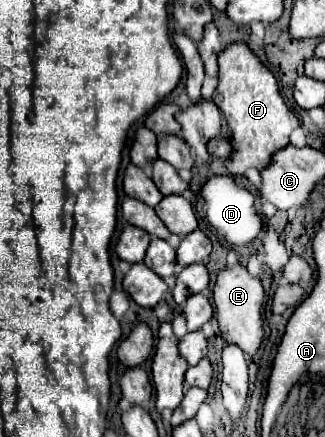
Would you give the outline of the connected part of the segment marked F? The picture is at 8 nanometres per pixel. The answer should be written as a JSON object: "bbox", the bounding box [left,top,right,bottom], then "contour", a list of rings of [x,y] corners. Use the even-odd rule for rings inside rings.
{"bbox":[212,42,300,176],"contour":[[[244,42],[228,44],[218,56],[218,64],[220,82],[212,100],[222,110],[230,128],[232,154],[226,160],[226,166],[232,176],[244,176],[248,168],[260,172],[264,166],[272,164],[272,156],[278,150],[290,144],[290,134],[300,126],[300,122],[280,96],[278,80],[272,70],[268,70]]]}

